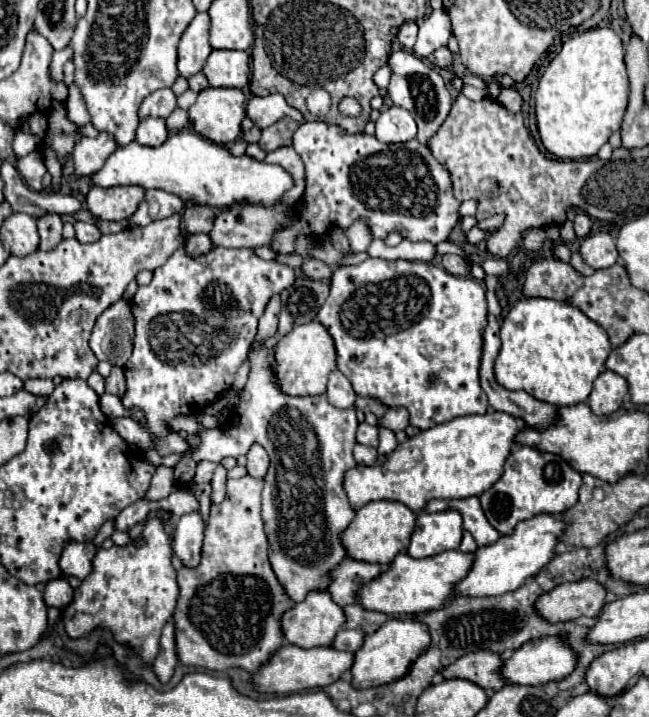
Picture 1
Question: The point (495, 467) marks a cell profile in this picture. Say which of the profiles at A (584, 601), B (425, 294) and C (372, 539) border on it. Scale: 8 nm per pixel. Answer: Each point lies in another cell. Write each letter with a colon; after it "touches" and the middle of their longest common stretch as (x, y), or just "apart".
A: apart
B: touches (456, 417)
C: touches (389, 499)

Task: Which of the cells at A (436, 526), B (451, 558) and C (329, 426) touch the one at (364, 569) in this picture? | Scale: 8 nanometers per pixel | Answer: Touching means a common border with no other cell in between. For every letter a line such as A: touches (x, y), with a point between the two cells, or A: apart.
A: apart
B: touches (369, 581)
C: touches (332, 569)

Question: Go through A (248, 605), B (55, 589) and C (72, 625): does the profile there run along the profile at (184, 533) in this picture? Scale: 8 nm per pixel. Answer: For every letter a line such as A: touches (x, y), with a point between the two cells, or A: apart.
A: touches (199, 553)
B: apart
C: touches (171, 547)

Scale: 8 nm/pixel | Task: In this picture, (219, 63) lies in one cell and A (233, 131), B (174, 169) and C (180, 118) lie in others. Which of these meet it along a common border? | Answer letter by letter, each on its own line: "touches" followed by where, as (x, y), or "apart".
A: touches (227, 87)
B: apart
C: apart

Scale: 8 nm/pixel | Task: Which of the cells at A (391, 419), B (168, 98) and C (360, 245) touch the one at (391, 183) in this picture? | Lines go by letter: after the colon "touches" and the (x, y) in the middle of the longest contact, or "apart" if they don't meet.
A: apart
B: apart
C: touches (365, 224)

